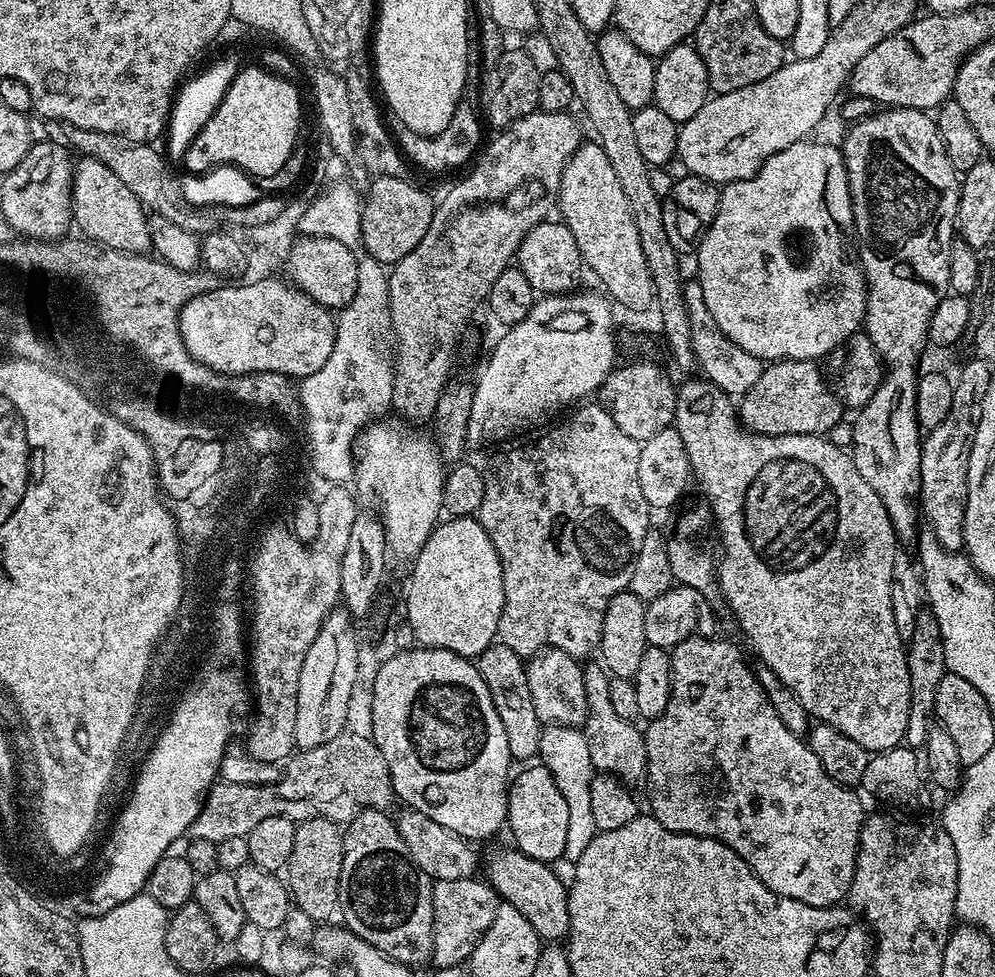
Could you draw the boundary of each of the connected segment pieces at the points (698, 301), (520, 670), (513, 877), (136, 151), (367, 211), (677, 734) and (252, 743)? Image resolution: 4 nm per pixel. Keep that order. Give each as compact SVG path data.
M692 278L692 281L684 284L684 301L686 310L690 314L692 345L699 371L704 371L701 373L706 379L714 386L718 386L720 391L725 392L730 398L745 396L750 390L750 386L754 386L754 382L758 382L758 378L762 378L766 367L765 361L742 350L742 346L730 342L730 338L726 338L726 334L722 334L722 330L718 330L718 322L714 322L714 314L710 314L710 310L706 310L706 298L702 298L702 286L699 279Z
M493 642L489 648L482 650L480 656L475 657L474 663L482 674L482 682L486 682L486 690L490 690L494 710L498 710L498 718L502 718L502 730L506 730L506 746L510 746L513 761L531 761L540 750L542 725L534 710L534 698L530 698L525 661L518 654L514 654L510 646Z
M519 850L504 852L500 856L500 864L492 864L488 868L487 883L491 885L499 899L505 904L514 906L518 914L522 914L534 926L541 941L560 942L570 930L570 906L568 905L569 885L560 881L551 863L543 860L532 860Z
M71 126L65 127L63 131L65 136L63 139L73 149L76 147L80 151L81 157L89 156L110 166L110 170L114 170L114 174L118 174L119 180L130 189L130 194L137 196L149 213L162 218L170 218L170 222L174 222L174 226L183 226L186 229L193 227L194 216L186 207L183 192L180 189L180 180L176 176L172 177L172 172L168 169L169 161L163 155L160 157L152 149L151 143L133 142L111 132L95 132Z
M371 177L360 206L360 244L379 264L391 266L406 258L430 230L434 200L405 177Z
M691 636L686 638L677 648L671 649L672 658L672 689L670 690L670 702L666 702L666 710L656 720L651 721L643 729L644 745L646 746L646 758L648 759L648 775L646 777L646 789L648 788L648 804L651 815L666 830L671 832L688 832L692 836L709 836L711 840L722 842L734 850L750 866L750 870L770 891L777 896L785 896L791 900L802 902L806 906L815 908L831 908L839 905L847 897L854 870L856 869L856 855L860 844L860 831L866 819L864 804L855 795L853 789L845 784L834 782L826 770L822 770L822 762L814 758L814 754L808 748L807 743L801 737L790 734L782 723L782 718L770 706L770 698L762 690L762 686L756 681L753 665L744 661L740 648L731 644L728 640L720 640L711 636Z
M344 486L329 487L329 492L325 494L324 500L319 501L320 508L320 523L314 533L312 548L307 548L305 541L298 537L293 540L288 540L288 536L284 536L281 532L271 532L262 544L259 546L260 555L256 559L256 620L246 632L246 668L250 673L250 688L254 693L254 712L256 708L256 721L252 724L252 729L248 732L248 745L246 751L249 755L254 757L258 762L273 766L279 762L287 761L293 755L296 748L296 719L298 718L298 674L302 674L302 662L306 662L306 650L310 650L310 645L314 643L314 638L318 638L318 630L322 626L322 622L326 618L326 614L330 614L332 609L337 607L340 600L340 571L342 570L342 554L346 554L346 542L350 539L350 529L354 526L358 515L356 509L357 497L347 491L349 490Z

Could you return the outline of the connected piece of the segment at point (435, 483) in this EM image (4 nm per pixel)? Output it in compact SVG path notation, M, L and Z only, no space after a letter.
M384 422L369 424L356 438L354 476L360 479L359 495L380 507L378 519L384 525L389 553L414 558L441 519L446 468L432 440L423 440L418 433L407 432L396 424L380 423Z

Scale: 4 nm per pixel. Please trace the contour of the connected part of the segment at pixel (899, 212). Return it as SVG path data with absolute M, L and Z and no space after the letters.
M889 108L876 110L872 115L855 121L847 129L842 143L844 153L844 165L848 175L848 185L850 186L850 198L852 199L852 227L855 239L858 241L858 259L860 268L864 271L864 282L868 285L868 297L866 298L866 314L862 325L863 331L867 332L870 342L876 347L876 352L881 361L886 365L878 390L874 390L874 398L866 402L864 408L855 413L856 425L852 428L852 448L850 455L854 463L858 466L858 474L870 482L870 490L882 498L882 506L886 506L886 514L890 514L890 522L896 531L896 539L901 545L908 544L912 539L917 539L916 531L919 530L919 520L922 520L922 505L920 502L920 445L922 443L922 429L916 417L916 382L918 371L916 363L920 360L924 348L929 347L928 327L930 318L934 318L934 310L938 310L938 302L942 302L944 296L949 295L950 289L950 264L951 250L954 237L958 232L958 198L960 197L961 177L950 166L950 158L946 158L946 146L942 134L938 130L935 119L925 109L922 108Z

